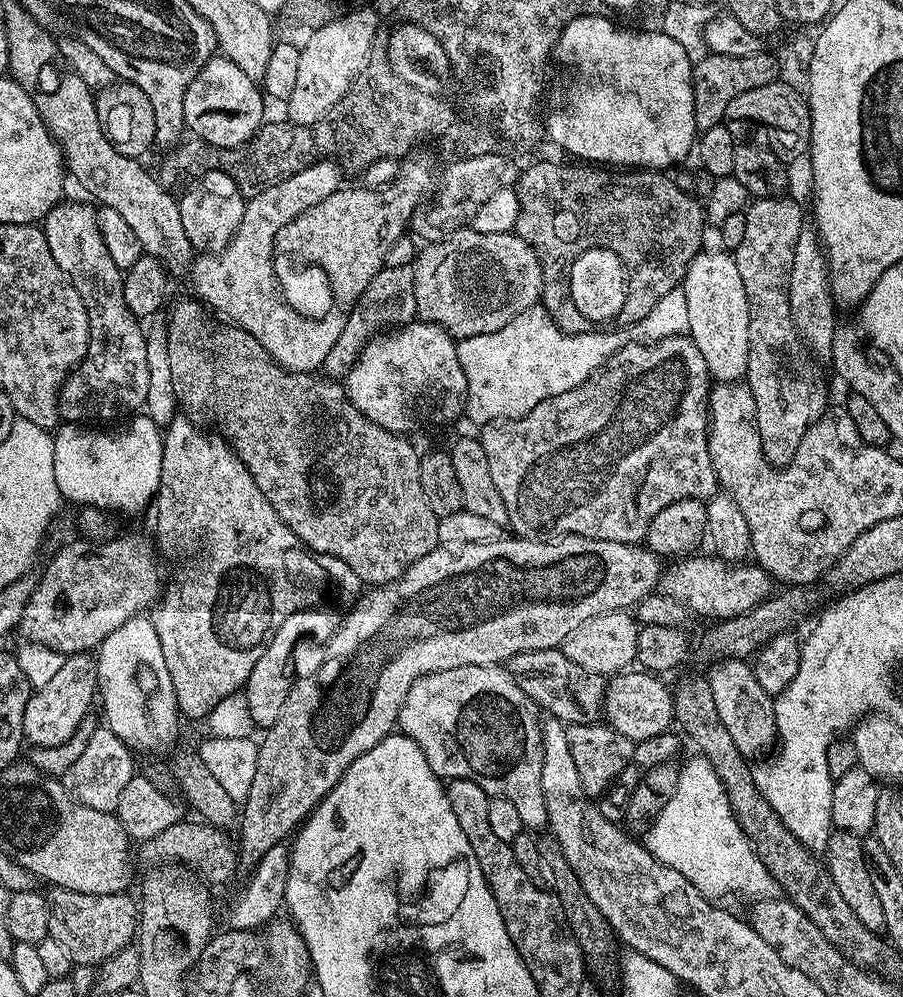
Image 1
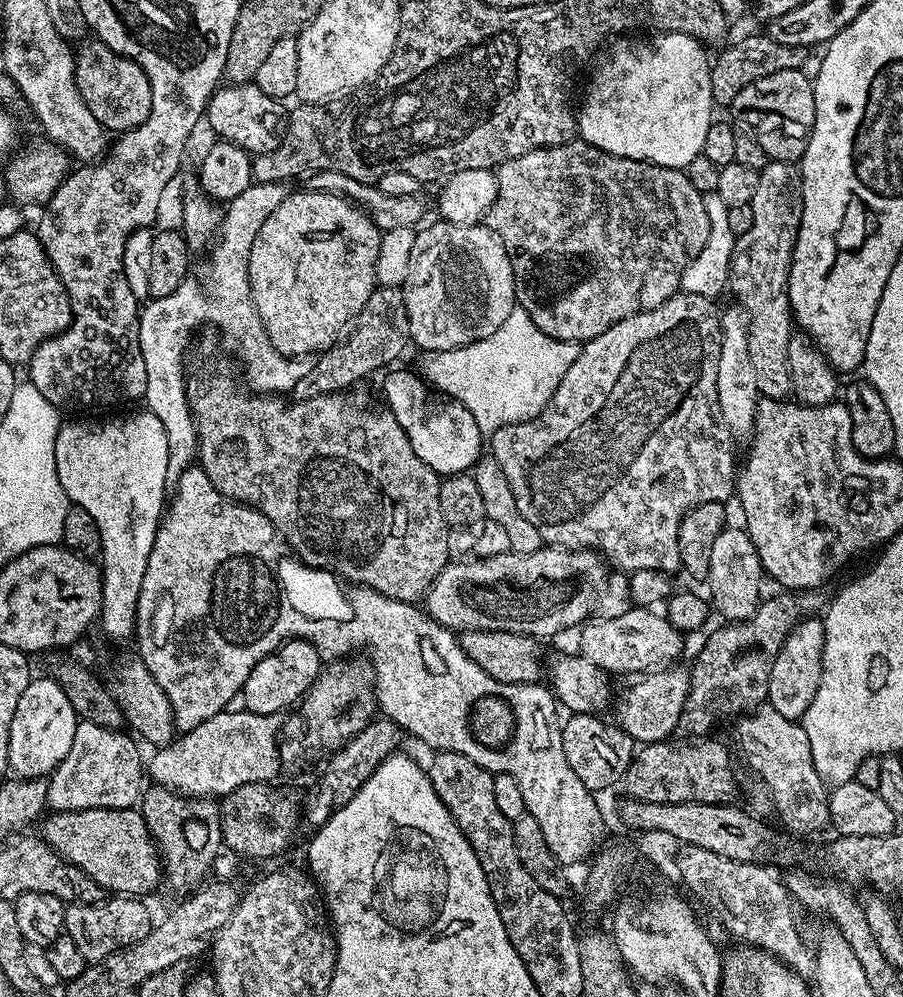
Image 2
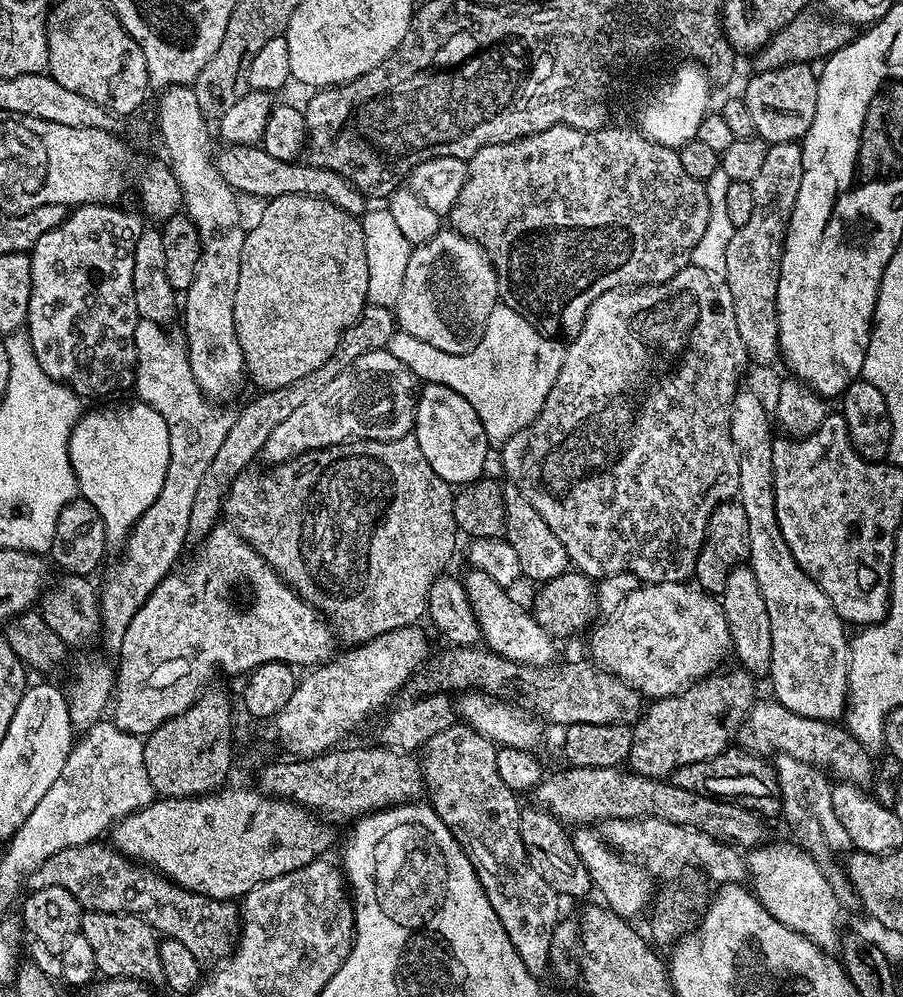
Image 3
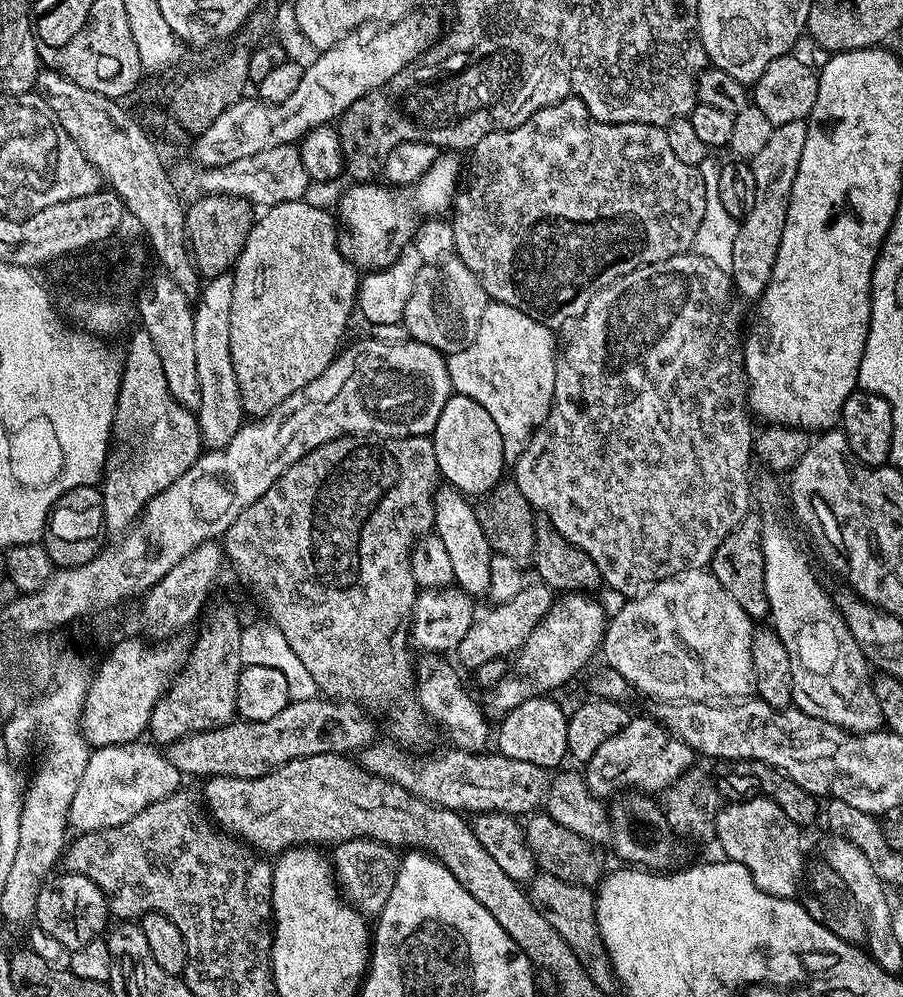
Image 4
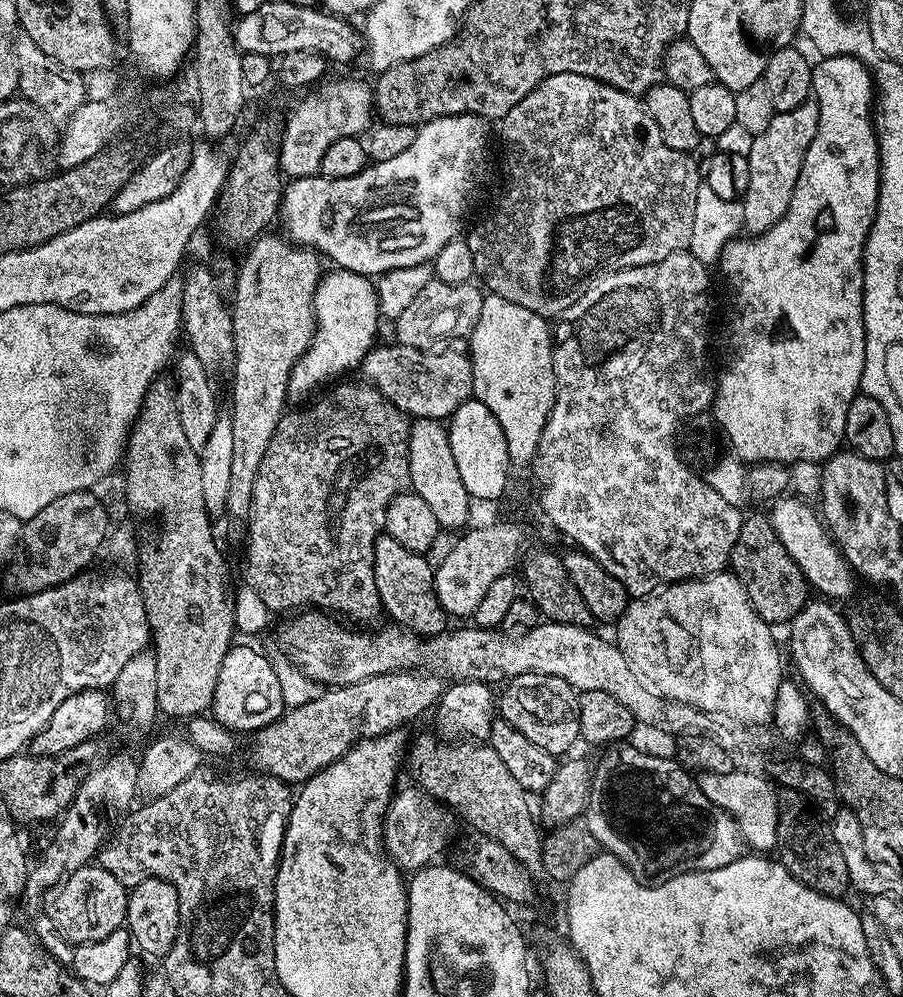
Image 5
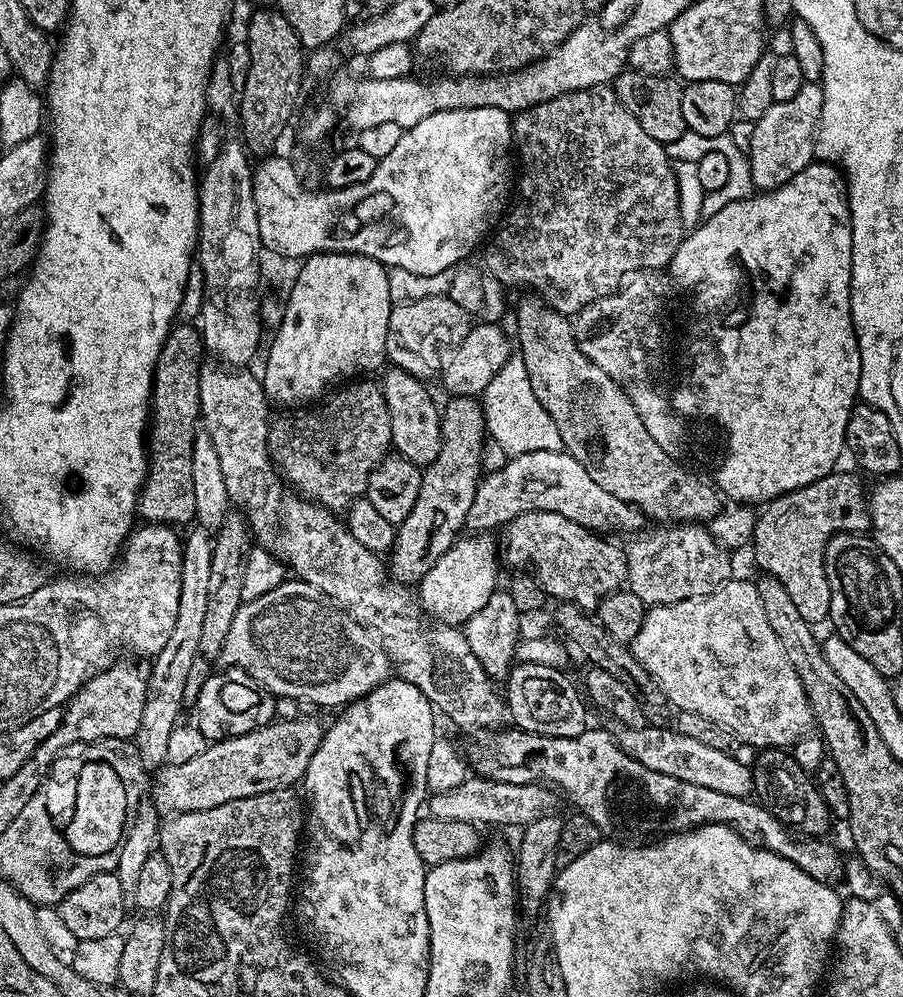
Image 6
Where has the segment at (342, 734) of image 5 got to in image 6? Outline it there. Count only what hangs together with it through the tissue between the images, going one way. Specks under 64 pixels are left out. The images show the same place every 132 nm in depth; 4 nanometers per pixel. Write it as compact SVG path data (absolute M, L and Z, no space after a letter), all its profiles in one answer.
M312 716L305 720L280 719L273 719L272 723L250 734L209 743L208 749L198 754L198 758L190 758L190 762L168 764L162 772L164 784L156 788L155 807L164 814L197 812L238 798L250 798L270 790L299 785L310 766L310 758L314 758L314 750L318 750L324 738L326 728Z

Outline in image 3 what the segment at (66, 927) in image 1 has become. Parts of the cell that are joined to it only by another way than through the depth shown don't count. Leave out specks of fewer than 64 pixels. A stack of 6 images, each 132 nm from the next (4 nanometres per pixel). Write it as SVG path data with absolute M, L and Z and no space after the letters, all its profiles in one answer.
M85 911L80 918L79 935L86 937L90 947L94 949L94 962L97 973L104 978L131 978L147 981L148 976L162 977L160 965L160 940L157 933L146 921L137 916L131 916L128 912L90 912Z

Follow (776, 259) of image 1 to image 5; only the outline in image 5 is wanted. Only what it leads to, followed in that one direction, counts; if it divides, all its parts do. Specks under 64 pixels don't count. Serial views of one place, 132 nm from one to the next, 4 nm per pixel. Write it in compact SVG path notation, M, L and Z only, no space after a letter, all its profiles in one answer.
M810 98L802 106L794 106L794 110L775 113L770 126L751 137L752 145L746 148L750 182L742 197L745 233L768 232L786 214L790 198L794 198L794 186L798 186L798 174L806 158L806 150L810 150L810 142L814 142L817 130L818 106L815 99Z

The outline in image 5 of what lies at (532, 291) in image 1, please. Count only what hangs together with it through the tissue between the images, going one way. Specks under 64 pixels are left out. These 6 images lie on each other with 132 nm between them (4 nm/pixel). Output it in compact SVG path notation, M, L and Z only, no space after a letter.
M432 279L426 286L422 286L418 298L414 298L414 302L410 302L410 306L406 306L406 310L402 310L402 314L394 322L396 328L395 339L399 343L405 344L407 348L418 348L421 350L431 349L439 340L460 340L471 337L474 326L478 322L478 314L482 314L482 302L485 293L479 287L475 288L475 283L467 284L451 284L450 282L442 282L441 280Z

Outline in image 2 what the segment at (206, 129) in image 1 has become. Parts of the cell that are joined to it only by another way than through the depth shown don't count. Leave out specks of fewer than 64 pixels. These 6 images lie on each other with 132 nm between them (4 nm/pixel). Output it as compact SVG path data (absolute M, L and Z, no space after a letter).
M225 83L217 87L208 99L206 124L209 124L221 140L238 143L250 154L273 152L282 142L286 127L286 108L279 100L270 98L270 94L262 94L256 83Z

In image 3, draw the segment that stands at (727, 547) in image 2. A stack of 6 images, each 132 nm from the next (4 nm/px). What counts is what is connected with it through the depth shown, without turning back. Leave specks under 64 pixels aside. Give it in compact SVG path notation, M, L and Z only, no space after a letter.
M741 566L729 572L719 602L724 607L726 622L730 626L732 652L740 659L737 660L739 667L757 678L767 677L772 670L774 638L770 638L770 614L766 614L766 598L762 598L758 578L754 578L751 568Z

